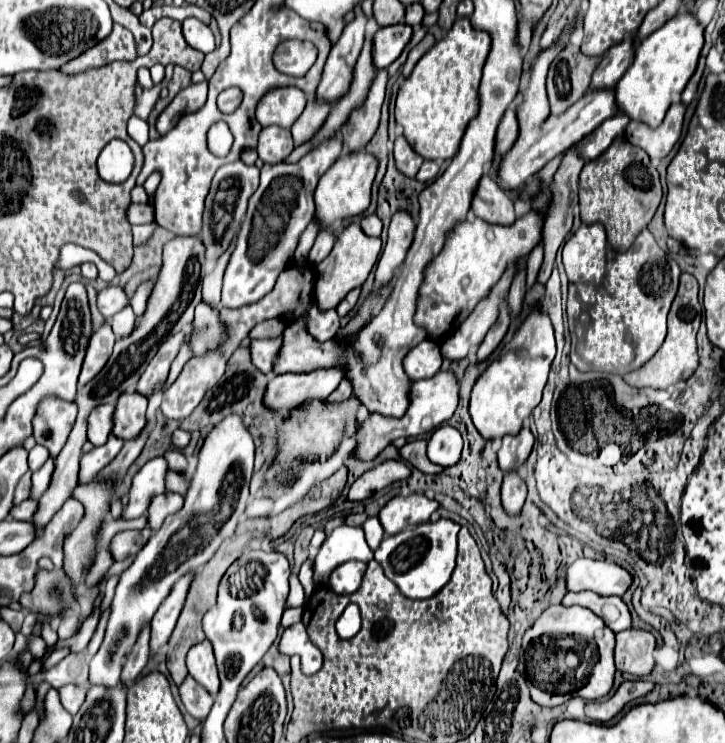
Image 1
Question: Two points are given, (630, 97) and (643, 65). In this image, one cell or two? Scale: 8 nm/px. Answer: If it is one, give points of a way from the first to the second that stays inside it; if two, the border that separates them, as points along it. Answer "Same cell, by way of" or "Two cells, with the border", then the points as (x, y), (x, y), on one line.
Same cell, by way of (631, 81)

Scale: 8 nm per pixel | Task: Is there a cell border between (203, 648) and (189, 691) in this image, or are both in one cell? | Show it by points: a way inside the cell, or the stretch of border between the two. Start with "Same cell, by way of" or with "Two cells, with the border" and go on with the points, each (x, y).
Two cells, with the border (189, 676), (192, 676), (195, 682), (198, 682), (199, 686), (204, 687), (214, 698)

